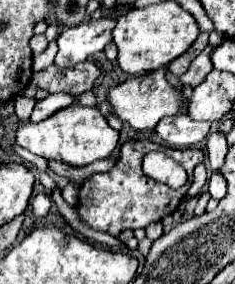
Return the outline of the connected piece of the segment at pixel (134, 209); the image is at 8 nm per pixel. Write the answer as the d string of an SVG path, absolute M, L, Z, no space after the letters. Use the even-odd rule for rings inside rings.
M126 141L122 143L120 157L110 171L94 173L90 179L82 183L76 211L82 217L82 221L88 223L92 229L106 231L114 237L122 229L138 229L138 227L146 227L148 223L162 221L162 217L178 209L180 199L184 199L188 187L192 185L192 171L202 161L204 161L204 153L200 149L170 149L170 147L160 147L156 143L150 143L150 141ZM148 151L172 151L172 159L178 161L186 169L188 183L182 189L170 189L168 185L146 177L142 173L142 159Z

